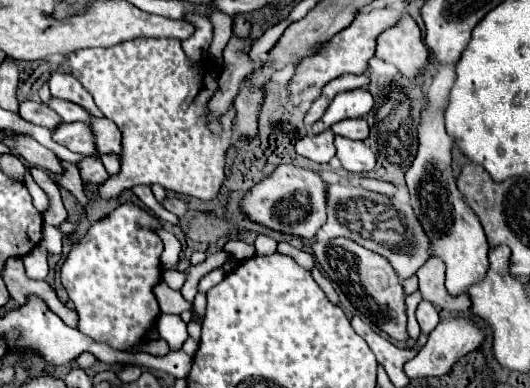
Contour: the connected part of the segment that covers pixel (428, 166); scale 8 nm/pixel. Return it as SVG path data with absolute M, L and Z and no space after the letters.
M422 112L422 124L418 130L420 146L412 166L406 172L406 184L410 190L410 206L414 208L418 222L430 238L430 252L446 264L446 290L450 296L466 294L470 286L478 284L488 270L488 244L482 224L470 208L466 208L450 168L452 138L444 130L442 114Z

